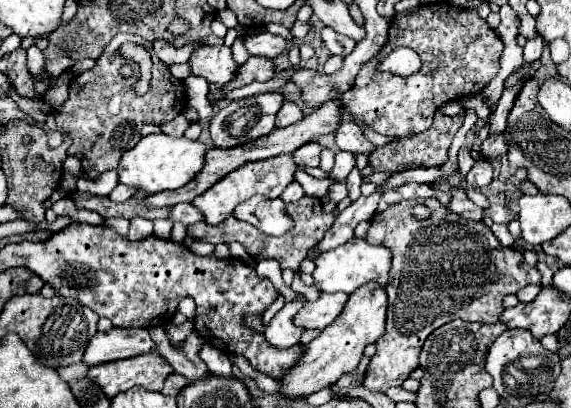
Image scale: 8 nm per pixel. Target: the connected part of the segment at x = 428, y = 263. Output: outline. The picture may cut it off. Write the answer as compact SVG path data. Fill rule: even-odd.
M426 198L426 206L432 208L432 218L428 220L416 220L410 214L410 208L414 204L408 204L406 200L400 204L388 206L384 212L378 212L370 220L370 230L366 234L366 240L370 244L382 244L392 250L392 268L390 268L390 280L386 286L388 294L388 318L386 318L386 332L376 342L376 356L370 360L364 386L368 390L386 392L390 386L402 386L404 380L408 380L410 372L414 372L420 362L420 350L424 340L446 322L452 322L456 318L466 322L482 322L482 324L496 324L500 322L502 314L502 298L508 294L516 294L526 284L540 286L540 272L536 266L528 266L524 262L522 252L514 248L504 248L492 234L492 230L484 222L472 222L466 218L460 218L452 214L448 208L442 208L436 198Z

